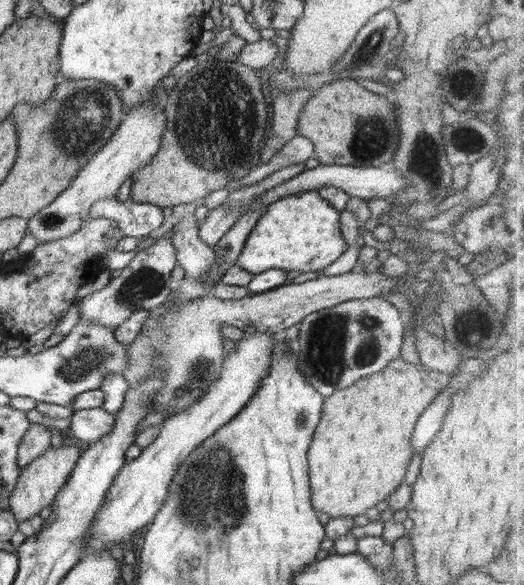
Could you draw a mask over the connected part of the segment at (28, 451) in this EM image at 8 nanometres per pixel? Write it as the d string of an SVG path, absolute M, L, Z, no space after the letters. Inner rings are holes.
M31 423L31 427L25 431L25 436L20 442L17 452L17 465L19 469L25 469L27 463L33 461L51 447L51 431L41 423Z

